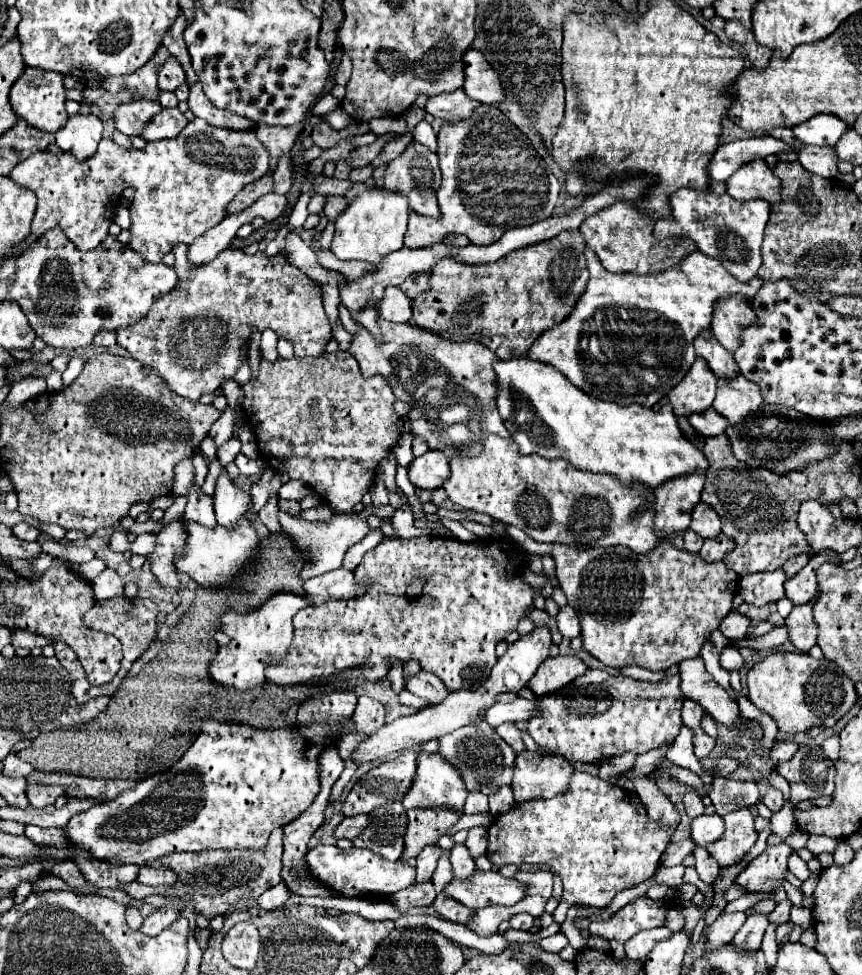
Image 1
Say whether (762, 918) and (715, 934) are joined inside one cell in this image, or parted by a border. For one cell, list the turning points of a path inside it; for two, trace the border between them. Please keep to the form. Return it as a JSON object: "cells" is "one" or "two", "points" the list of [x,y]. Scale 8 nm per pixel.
{"cells":"two","points":[[732,942],[734,940],[734,937],[736,936],[736,933],[738,933],[738,931],[740,931],[740,929],[744,926],[747,916]]}

